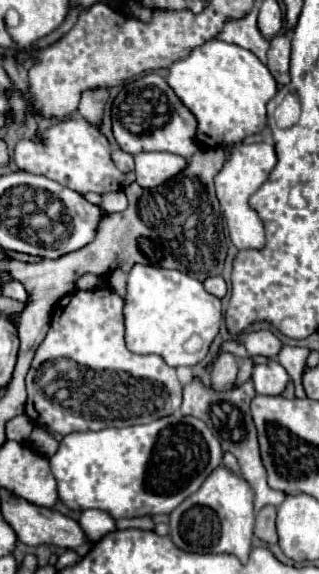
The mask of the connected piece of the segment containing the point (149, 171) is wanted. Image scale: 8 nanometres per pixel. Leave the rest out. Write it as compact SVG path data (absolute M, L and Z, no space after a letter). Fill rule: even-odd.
M138 153L136 159L136 183L144 189L152 189L174 177L186 167L186 159L172 153Z

